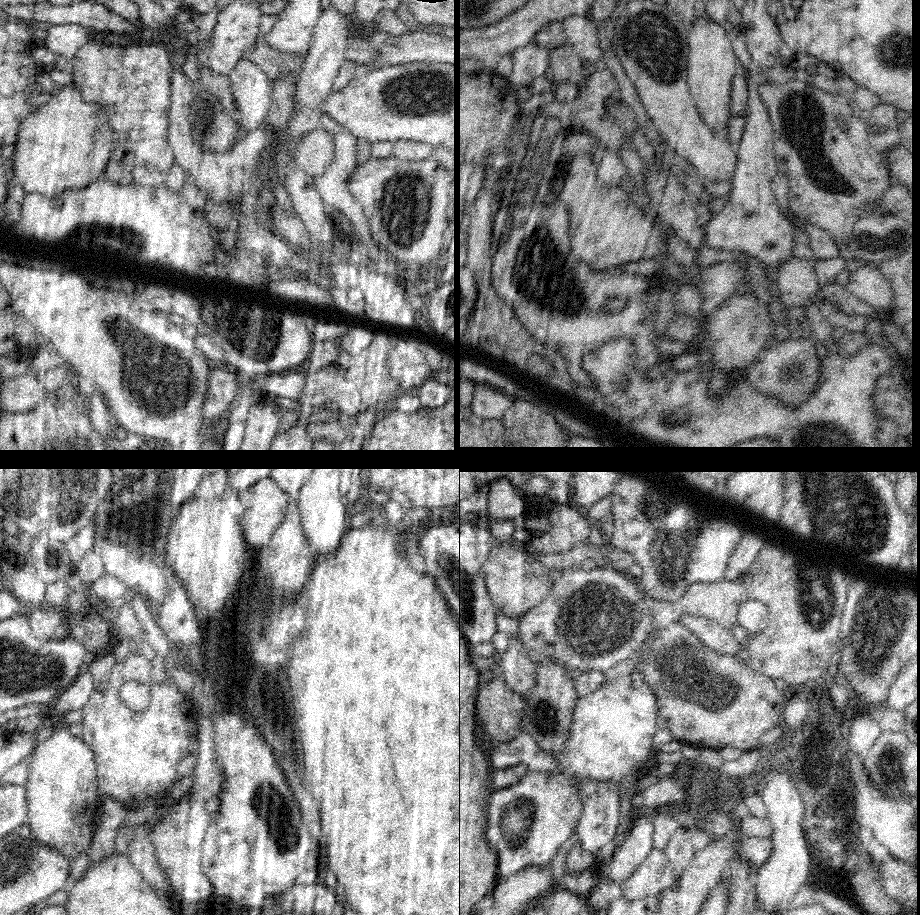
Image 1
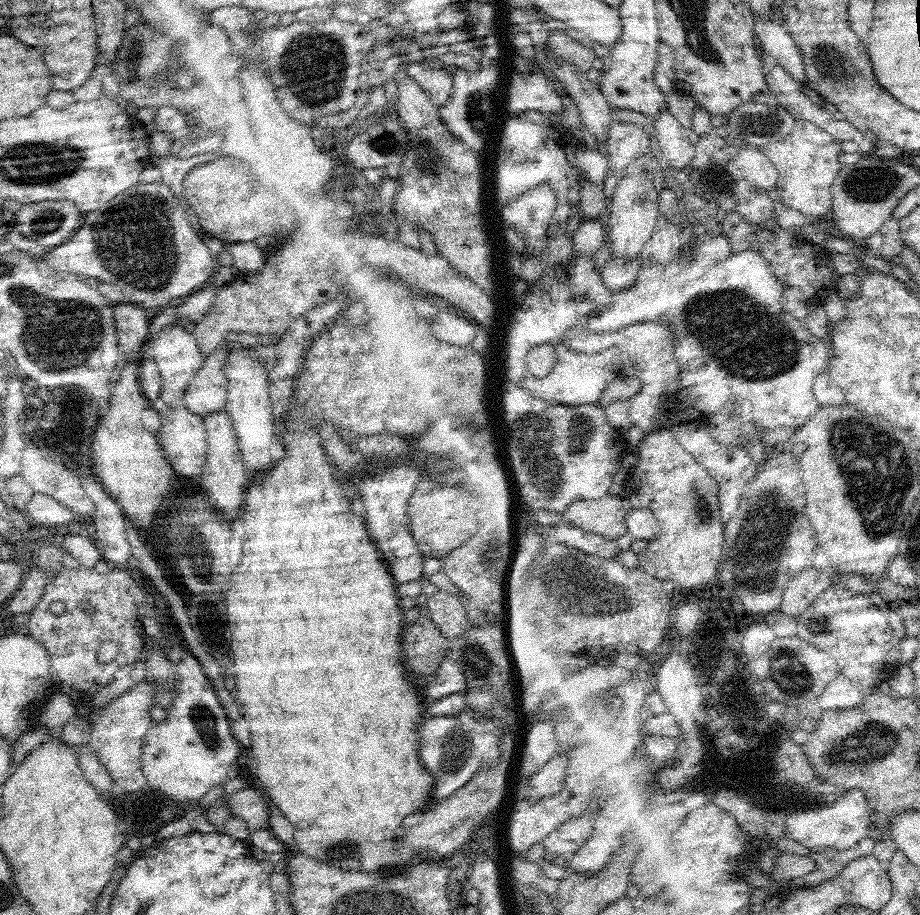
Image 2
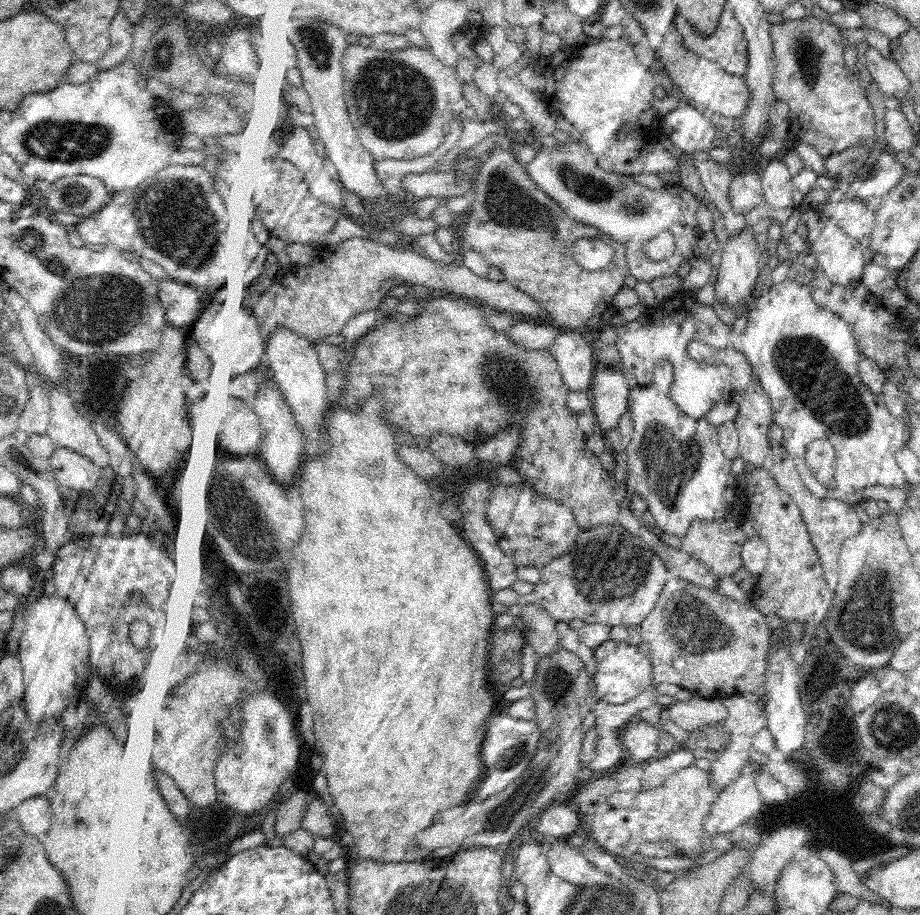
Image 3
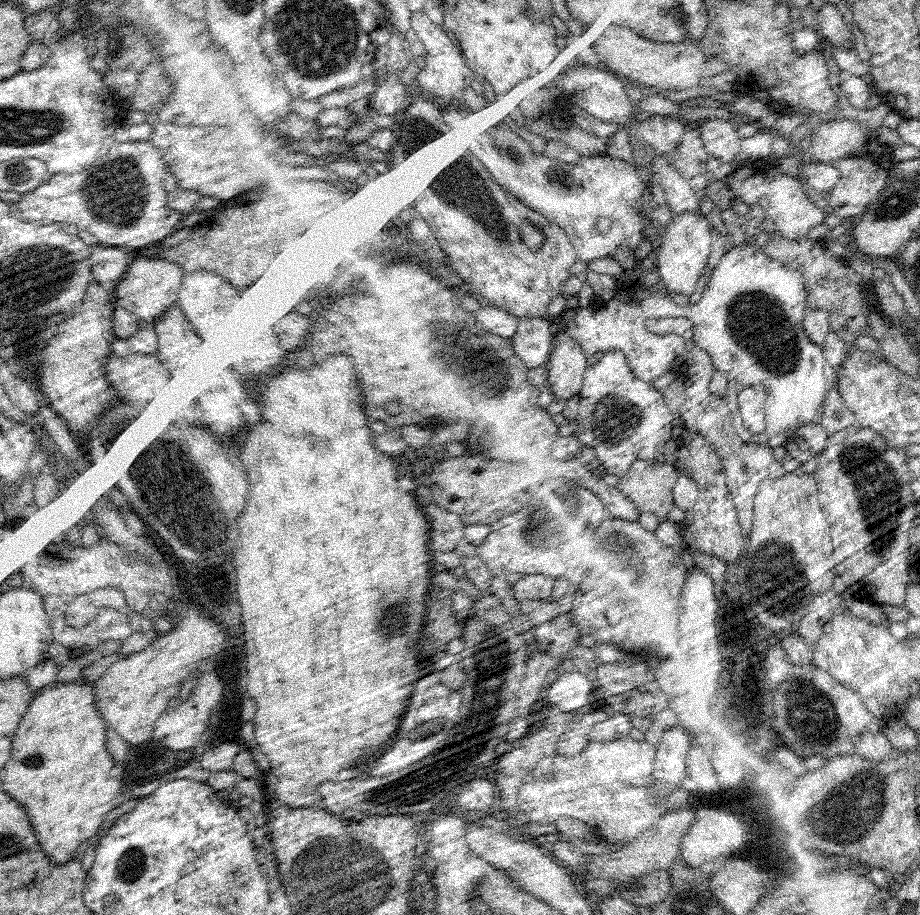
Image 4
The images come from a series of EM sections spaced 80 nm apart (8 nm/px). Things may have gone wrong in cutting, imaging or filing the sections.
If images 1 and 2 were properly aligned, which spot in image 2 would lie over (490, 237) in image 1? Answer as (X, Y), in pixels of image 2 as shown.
(422, 86)

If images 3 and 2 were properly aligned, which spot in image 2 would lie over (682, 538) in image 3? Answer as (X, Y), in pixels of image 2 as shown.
(563, 509)

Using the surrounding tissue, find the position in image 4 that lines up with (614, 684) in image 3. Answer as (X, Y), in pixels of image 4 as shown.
(551, 636)

